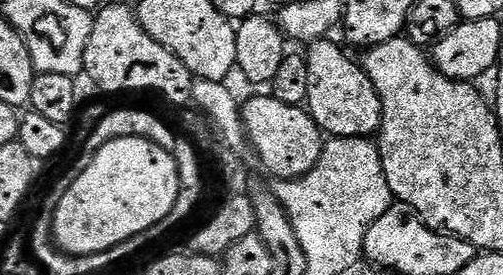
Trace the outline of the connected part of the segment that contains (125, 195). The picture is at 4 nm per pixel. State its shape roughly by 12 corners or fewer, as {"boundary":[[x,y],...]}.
{"boundary":[[107,142],[74,175],[53,238],[92,258],[163,222],[177,157]]}

